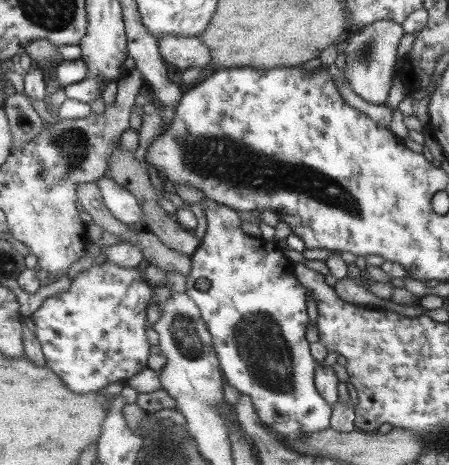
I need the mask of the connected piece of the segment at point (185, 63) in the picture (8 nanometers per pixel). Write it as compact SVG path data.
M161 35L158 36L158 46L163 60L180 71L203 69L212 63L210 49L203 43L201 36Z

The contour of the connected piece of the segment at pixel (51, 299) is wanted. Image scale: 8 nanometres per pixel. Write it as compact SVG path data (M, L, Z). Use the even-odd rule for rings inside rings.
M105 262L94 265L79 272L72 280L68 291L49 296L39 309L31 315L34 321L37 339L45 358L45 366L50 368L72 392L86 394L96 393L112 382L125 382L134 378L143 368L146 368L146 304L152 298L150 286L132 286L142 280L140 270Z

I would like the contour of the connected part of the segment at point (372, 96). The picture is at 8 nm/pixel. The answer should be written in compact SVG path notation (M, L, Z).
M380 20L364 26L362 30L351 34L347 39L348 45L343 49L346 66L342 69L342 73L352 91L366 102L376 106L386 105L391 83L396 76L394 68L397 63L400 40L404 35L401 24L391 20Z

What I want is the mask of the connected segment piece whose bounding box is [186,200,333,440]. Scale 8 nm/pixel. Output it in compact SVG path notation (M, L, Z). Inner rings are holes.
M207 200L201 205L205 210L208 228L202 239L202 246L191 256L192 268L187 274L187 293L198 305L212 337L214 350L225 382L248 395L252 400L260 420L277 437L303 438L311 432L320 432L331 426L331 404L324 400L315 387L316 360L310 354L306 332L306 290L302 282L296 280L295 268L288 258L278 250L276 242L264 242L263 238L247 235L240 228L238 211ZM198 278L210 280L210 287L201 291L194 287Z

